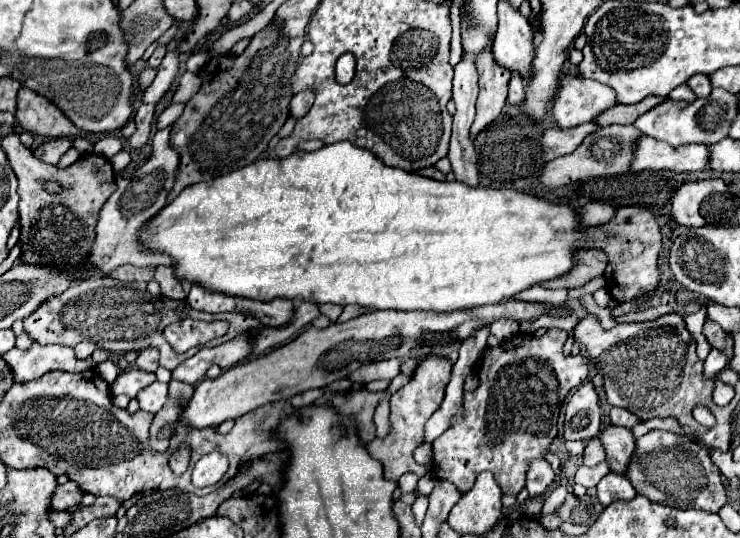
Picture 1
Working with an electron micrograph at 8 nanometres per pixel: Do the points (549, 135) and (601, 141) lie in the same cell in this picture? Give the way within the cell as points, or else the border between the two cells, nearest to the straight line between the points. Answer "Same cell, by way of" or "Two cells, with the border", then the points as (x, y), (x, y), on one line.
Two cells, with the border (547, 161), (552, 161), (560, 156), (574, 152), (590, 134), (595, 133), (596, 130), (603, 129), (603, 127)

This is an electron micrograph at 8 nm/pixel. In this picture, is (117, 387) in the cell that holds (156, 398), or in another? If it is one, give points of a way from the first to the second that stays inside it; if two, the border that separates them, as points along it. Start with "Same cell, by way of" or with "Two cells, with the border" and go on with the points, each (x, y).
Two cells, with the border (136, 398), (136, 396), (138, 396), (138, 394), (140, 393), (140, 390), (144, 390), (146, 386), (151, 386), (155, 381), (157, 381)

